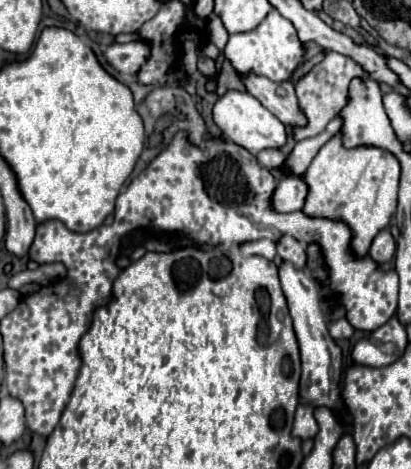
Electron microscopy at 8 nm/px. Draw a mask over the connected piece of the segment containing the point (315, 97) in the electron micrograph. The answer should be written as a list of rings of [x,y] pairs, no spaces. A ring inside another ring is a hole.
[[[325,49],[323,53],[325,53],[325,59],[321,63],[317,63],[299,83],[295,83],[295,91],[297,91],[297,99],[299,99],[299,109],[307,117],[307,123],[303,127],[293,127],[295,141],[303,141],[303,139],[315,137],[321,131],[325,131],[327,123],[347,103],[349,81],[353,77],[367,77],[367,73],[353,59],[349,59],[345,55],[339,55],[335,51],[329,51],[329,49]]]

